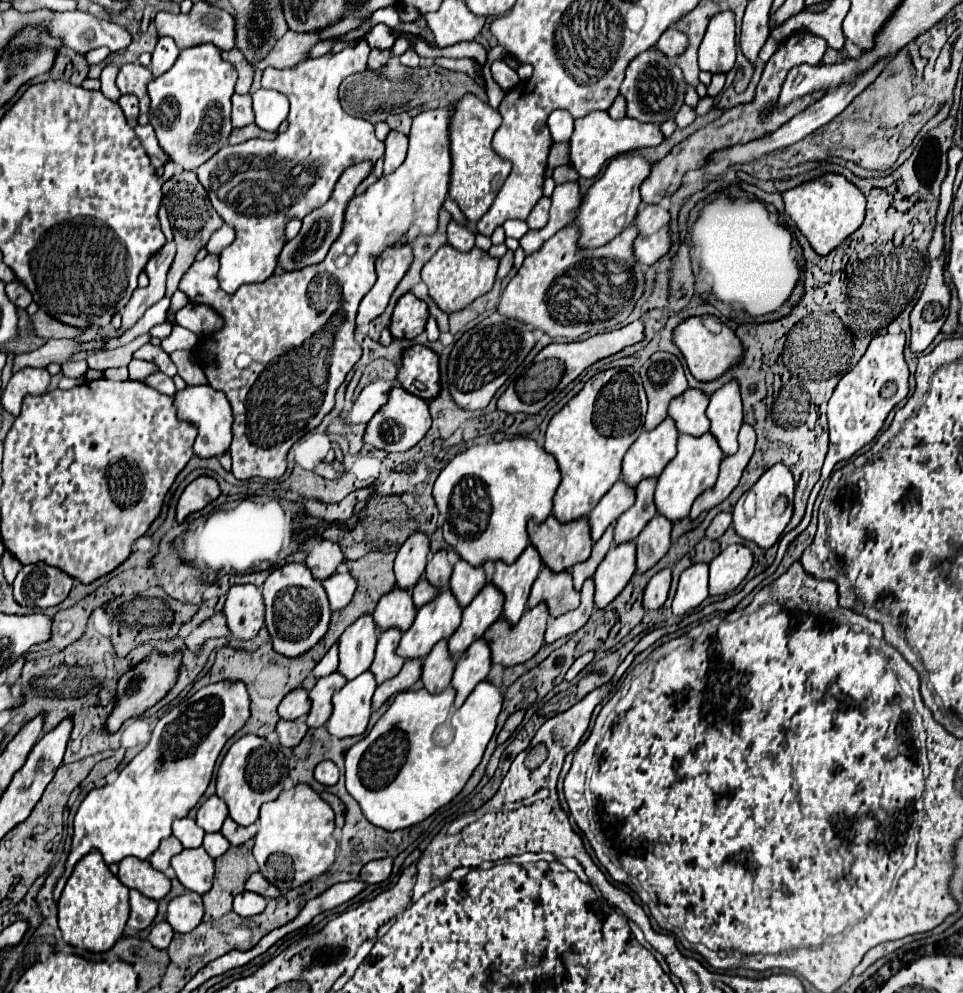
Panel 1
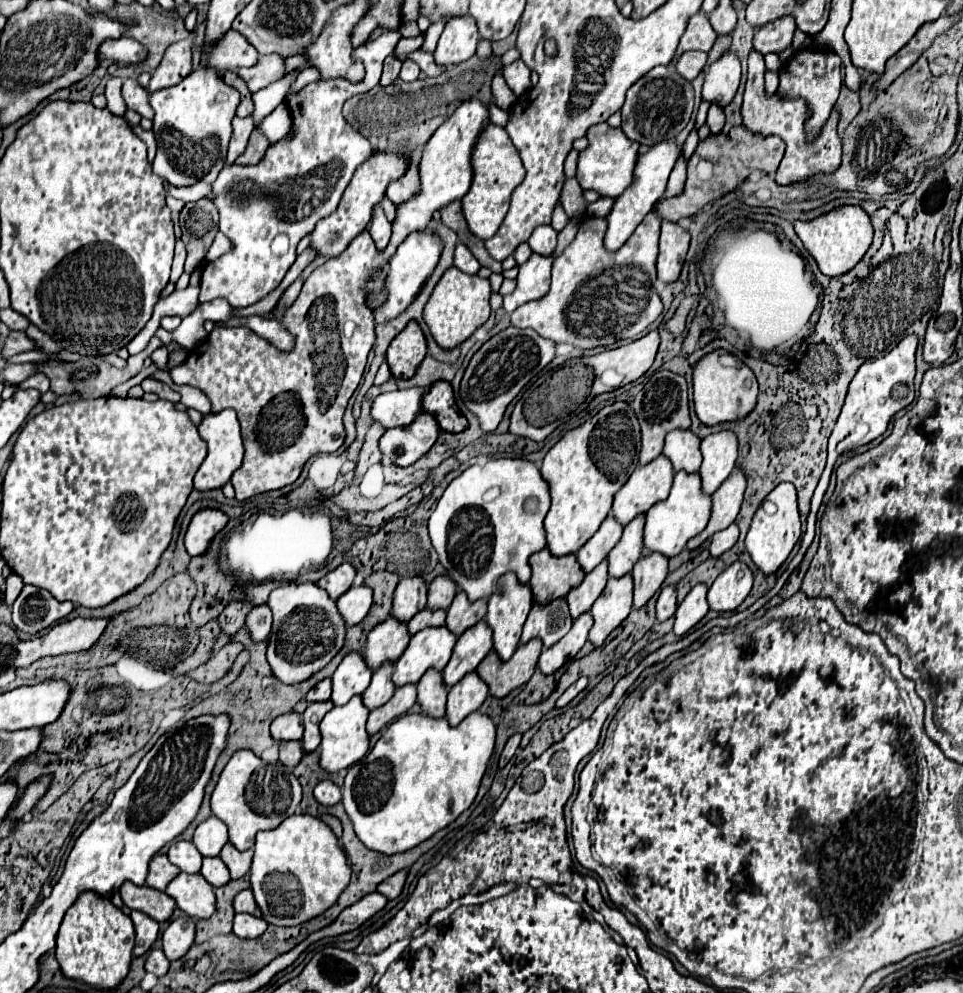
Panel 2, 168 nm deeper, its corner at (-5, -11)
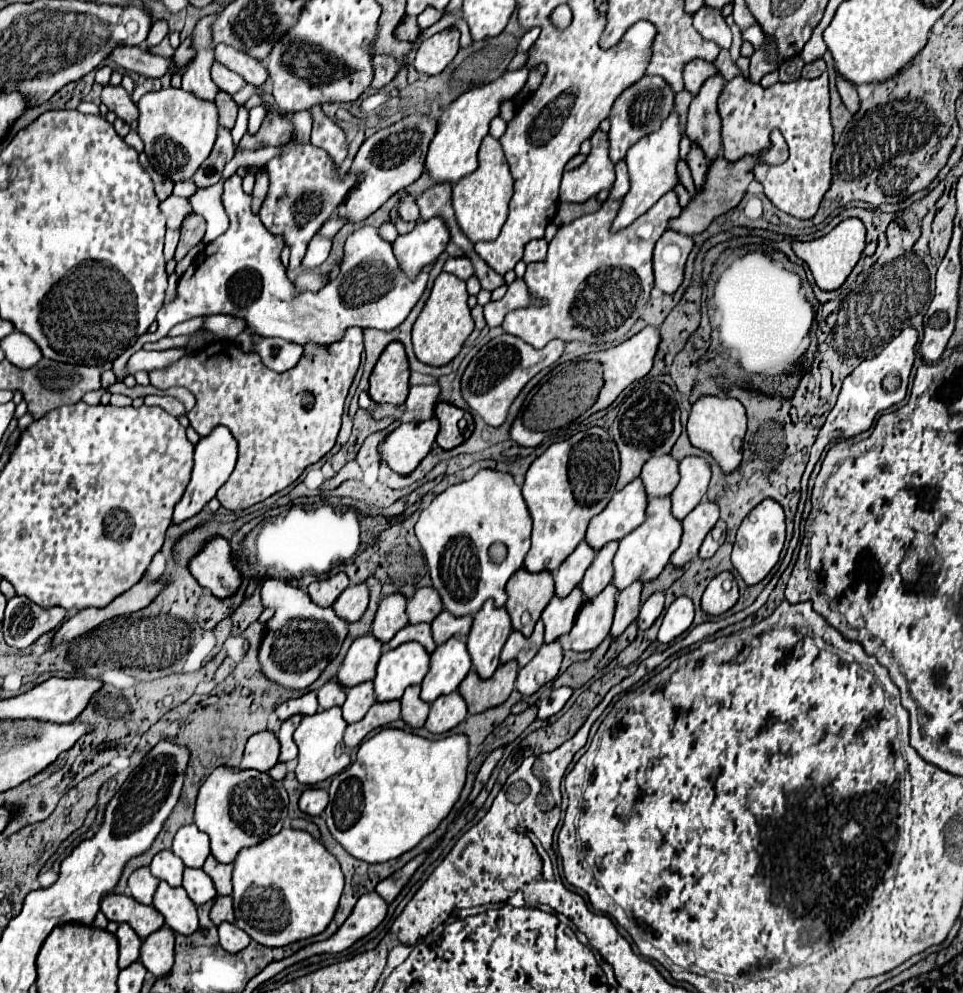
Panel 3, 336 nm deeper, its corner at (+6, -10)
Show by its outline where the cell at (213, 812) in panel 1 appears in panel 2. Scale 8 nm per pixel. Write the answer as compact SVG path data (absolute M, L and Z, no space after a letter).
M214 815L196 827L192 839L192 843L204 857L216 857L220 849L226 845L226 841L228 841L228 827Z

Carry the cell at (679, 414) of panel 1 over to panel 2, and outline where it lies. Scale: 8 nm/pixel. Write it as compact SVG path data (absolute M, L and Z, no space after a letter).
M674 429L666 435L664 455L670 457L674 471L698 471L702 463L700 437L692 429Z

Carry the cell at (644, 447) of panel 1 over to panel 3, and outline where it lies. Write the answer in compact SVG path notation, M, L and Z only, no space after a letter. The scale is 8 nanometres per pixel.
M635 478L621 492L615 492L607 508L589 522L585 542L599 552L607 542L625 538L643 522L645 508L647 498L643 498L643 484Z

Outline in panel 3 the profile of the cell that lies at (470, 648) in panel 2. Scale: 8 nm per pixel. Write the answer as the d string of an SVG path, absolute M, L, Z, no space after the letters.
M451 638L437 646L431 654L431 666L421 682L421 700L433 702L443 694L457 690L461 680L471 670L471 658L467 656L465 642L461 638Z

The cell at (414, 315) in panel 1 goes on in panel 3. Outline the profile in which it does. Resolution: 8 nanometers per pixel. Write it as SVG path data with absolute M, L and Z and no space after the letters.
M393 342L391 346L387 346L387 350L383 350L379 362L375 364L371 376L369 376L369 398L377 404L393 404L393 406L401 406L407 398L409 392L409 370L407 370L407 356L403 346L399 346L399 342Z

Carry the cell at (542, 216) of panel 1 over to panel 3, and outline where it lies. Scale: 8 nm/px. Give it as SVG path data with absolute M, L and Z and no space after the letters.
M535 240L535 242L529 242L525 246L525 256L523 256L523 262L525 264L531 264L531 262L543 262L547 256L547 240Z

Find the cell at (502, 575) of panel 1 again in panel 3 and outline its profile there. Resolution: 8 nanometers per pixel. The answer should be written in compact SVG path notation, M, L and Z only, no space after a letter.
M485 602L473 616L473 628L467 636L467 652L471 666L479 678L491 678L499 666L499 654L505 640L511 634L511 620L505 608L495 608L493 602Z

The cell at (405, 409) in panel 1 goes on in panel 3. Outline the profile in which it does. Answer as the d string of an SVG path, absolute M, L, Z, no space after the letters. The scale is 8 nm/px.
M437 418L403 422L381 444L381 460L393 472L407 476L431 452L437 432L439 432Z

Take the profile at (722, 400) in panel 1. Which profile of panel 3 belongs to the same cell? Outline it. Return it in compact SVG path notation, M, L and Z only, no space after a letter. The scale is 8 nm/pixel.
M687 456L679 464L679 484L671 494L671 512L677 520L683 520L705 496L709 480L711 480L711 468L703 458Z

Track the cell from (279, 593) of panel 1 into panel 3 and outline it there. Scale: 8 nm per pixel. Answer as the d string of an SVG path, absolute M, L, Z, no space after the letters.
M267 580L261 588L265 608L275 608L275 616L267 622L267 632L261 642L261 670L281 686L303 690L313 684L325 666L339 654L347 636L347 622L337 618L333 608L321 608L311 602L309 594L285 584L283 580Z

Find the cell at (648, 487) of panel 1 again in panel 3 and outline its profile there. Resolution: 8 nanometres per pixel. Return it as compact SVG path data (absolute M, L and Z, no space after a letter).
M611 542L611 546L605 546L593 560L593 564L587 568L585 578L581 580L581 592L583 598L591 600L595 598L609 582L611 582L611 562L615 556L619 542Z

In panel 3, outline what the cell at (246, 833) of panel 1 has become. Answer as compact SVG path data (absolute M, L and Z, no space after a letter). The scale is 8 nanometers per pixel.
M211 856L203 864L203 872L213 880L219 896L229 896L231 894L231 870L233 870L233 864L223 866L223 864L215 862L215 858L211 858Z

